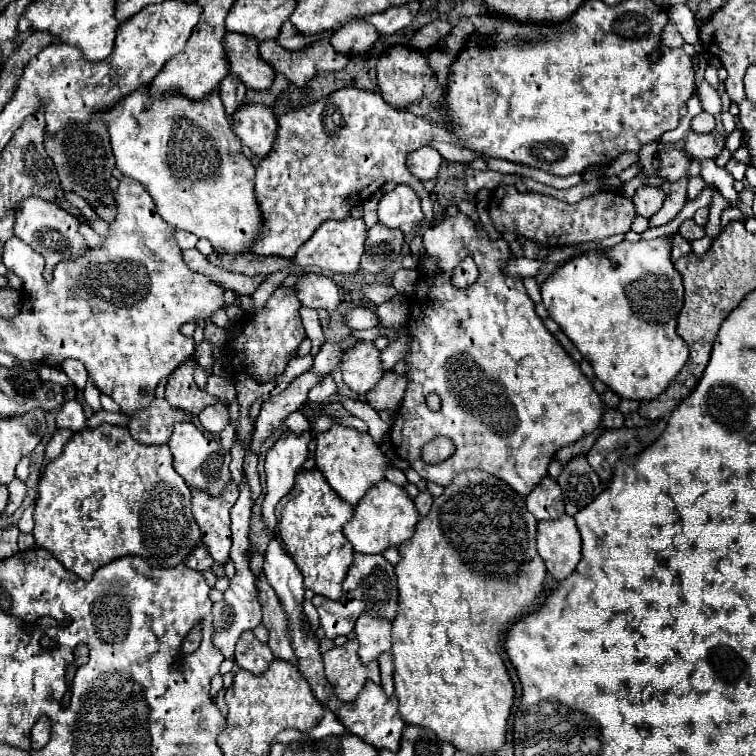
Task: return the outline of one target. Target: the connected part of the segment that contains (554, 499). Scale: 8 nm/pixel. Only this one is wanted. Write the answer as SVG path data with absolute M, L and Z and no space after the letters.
M545 476L539 486L527 496L527 508L539 522L561 518L565 514L565 506L559 484Z

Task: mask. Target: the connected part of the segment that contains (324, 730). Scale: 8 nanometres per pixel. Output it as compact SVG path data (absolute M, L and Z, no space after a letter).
M325 706L325 714L323 714L321 722L313 730L309 730L307 736L315 738L315 740L321 740L321 738L327 738L327 736L341 736L343 732L347 732L347 728L343 728L339 718Z

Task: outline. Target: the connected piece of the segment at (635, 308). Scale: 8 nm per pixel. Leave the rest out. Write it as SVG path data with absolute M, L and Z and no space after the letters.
M665 238L647 240L645 244L623 240L609 250L609 258L595 254L575 256L559 266L541 286L543 304L549 316L561 326L583 358L591 362L595 376L621 398L639 402L657 398L689 358L689 346L677 334L677 316L683 306L683 284L681 274L671 264L669 250Z

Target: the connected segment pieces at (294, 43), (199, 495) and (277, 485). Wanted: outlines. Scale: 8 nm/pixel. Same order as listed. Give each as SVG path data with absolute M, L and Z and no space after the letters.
M285 22L285 24L281 26L281 32L279 32L279 36L275 38L275 42L279 42L279 46L283 46L283 48L287 48L287 50L301 50L301 48L305 48L307 44L315 42L315 38L305 38L305 36L301 36L301 34L297 34L295 28L293 28L293 24L291 24L291 22Z
M229 482L219 498L211 498L209 494L199 490L191 490L191 494L191 512L201 528L201 542L203 546L207 546L211 558L217 564L225 564L229 560L231 548L229 512L235 504L235 498L239 496L239 488L235 482Z
M285 430L281 438L275 442L275 446L267 452L265 458L265 474L267 474L267 494L261 506L261 520L267 532L275 530L277 518L275 518L275 506L277 502L289 494L289 490L295 484L295 476L301 470L303 462L307 460L307 446L312 440L309 432L303 432L301 436L295 436L293 432Z

